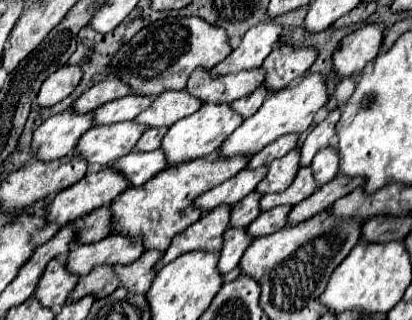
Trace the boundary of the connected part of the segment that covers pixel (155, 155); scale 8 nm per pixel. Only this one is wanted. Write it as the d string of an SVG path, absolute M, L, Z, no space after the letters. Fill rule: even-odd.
M132 150L128 156L120 158L112 166L120 170L130 180L132 186L142 186L144 182L154 178L158 172L168 168L168 160L162 150L152 150L152 152Z

